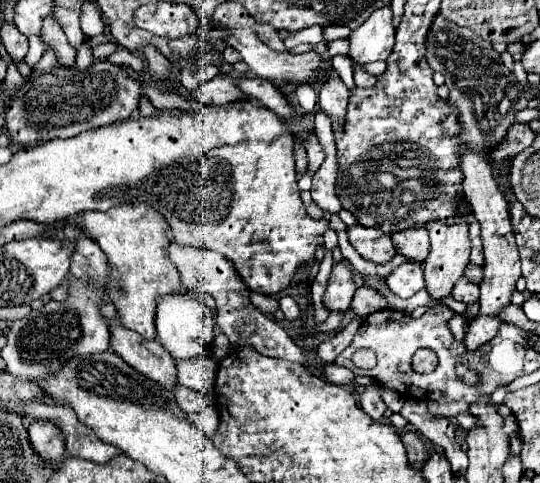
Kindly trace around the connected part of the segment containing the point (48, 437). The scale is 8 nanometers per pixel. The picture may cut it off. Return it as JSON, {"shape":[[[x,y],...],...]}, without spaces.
{"shape":[[[29,424],[29,442],[35,450],[35,454],[45,460],[45,464],[49,462],[59,462],[65,454],[65,444],[61,440],[61,432],[57,432],[57,428],[53,428],[53,424]]]}

